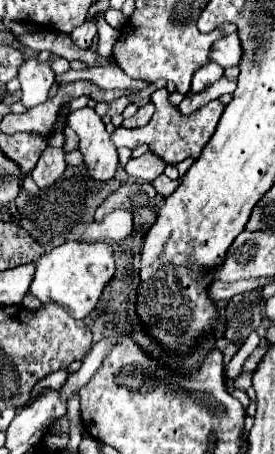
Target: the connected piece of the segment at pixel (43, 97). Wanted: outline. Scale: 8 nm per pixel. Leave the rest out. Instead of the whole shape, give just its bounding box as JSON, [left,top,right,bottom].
[18,58,56,106]

